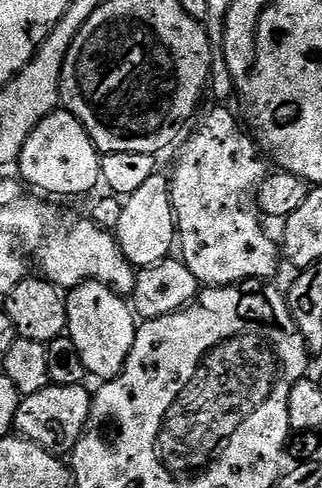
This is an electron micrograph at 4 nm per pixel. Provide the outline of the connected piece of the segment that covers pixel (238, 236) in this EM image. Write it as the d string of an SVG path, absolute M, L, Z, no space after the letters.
M216 106L220 107L210 108L204 116L201 114L195 120L196 128L188 140L185 138L179 144L180 156L176 159L176 168L170 171L171 203L175 215L175 234L178 236L178 255L190 269L190 273L194 273L194 277L205 288L229 287L232 283L244 283L247 279L268 281L273 278L271 275L279 269L280 263L282 267L282 251L277 240L275 243L264 232L264 227L260 224L262 215L254 196L262 180L269 174L270 167L257 147L255 139L242 126L241 120L237 116L236 120L224 108L227 106Z

